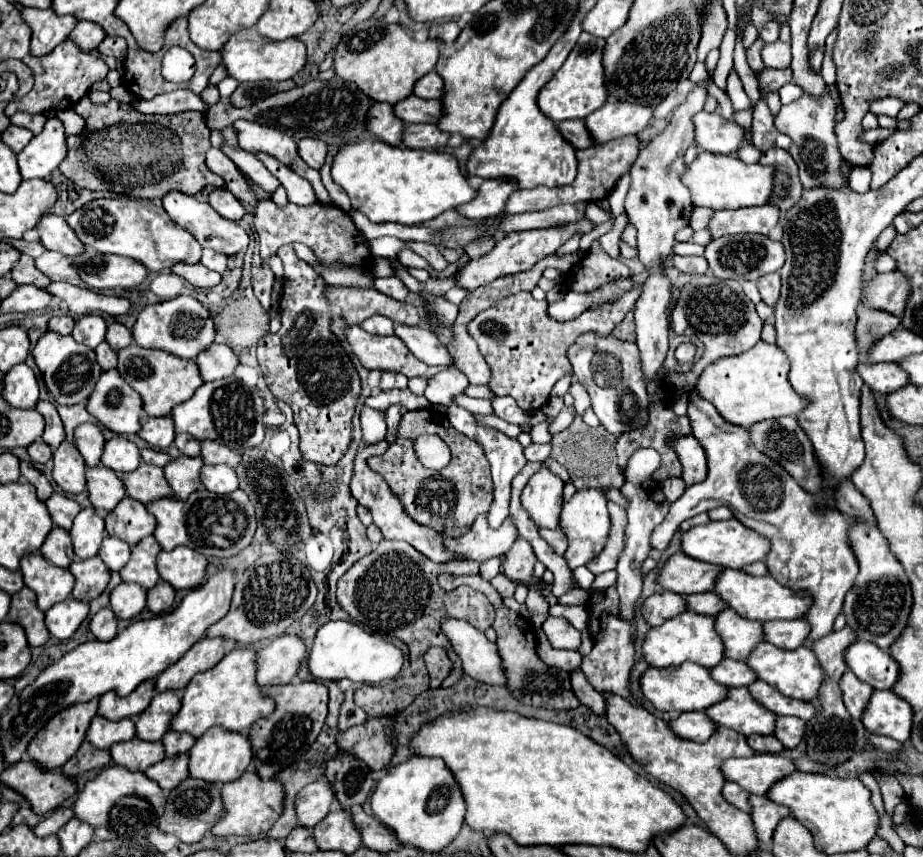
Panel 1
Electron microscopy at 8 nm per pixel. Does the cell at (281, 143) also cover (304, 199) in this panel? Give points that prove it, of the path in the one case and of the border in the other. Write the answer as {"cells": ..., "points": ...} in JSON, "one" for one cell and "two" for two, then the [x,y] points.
{"cells":"two","points":[[256,155],[263,153],[272,156],[281,164],[292,168],[299,176],[306,178],[311,183],[314,195],[319,199],[319,203]]}

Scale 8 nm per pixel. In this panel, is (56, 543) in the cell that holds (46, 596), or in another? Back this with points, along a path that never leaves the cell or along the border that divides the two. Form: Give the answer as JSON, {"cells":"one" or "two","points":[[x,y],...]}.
{"cells":"two","points":[[40,551],[40,553],[43,554],[43,556],[45,556],[45,558],[47,558],[49,562],[56,564],[58,567],[69,569]]}

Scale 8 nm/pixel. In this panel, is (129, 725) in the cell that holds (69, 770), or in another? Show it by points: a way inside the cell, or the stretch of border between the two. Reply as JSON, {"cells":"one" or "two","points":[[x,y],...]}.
{"cells":"two","points":[[84,741],[90,742],[95,748],[101,750],[108,750]]}

